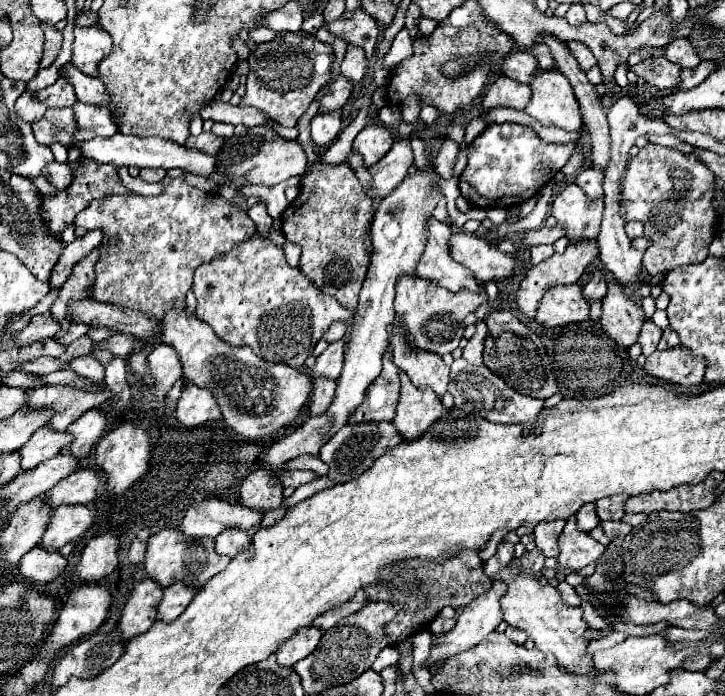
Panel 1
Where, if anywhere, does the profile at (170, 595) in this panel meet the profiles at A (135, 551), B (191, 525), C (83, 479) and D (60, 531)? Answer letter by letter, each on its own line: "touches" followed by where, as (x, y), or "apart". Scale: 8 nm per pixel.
A: apart
B: apart
C: apart
D: apart

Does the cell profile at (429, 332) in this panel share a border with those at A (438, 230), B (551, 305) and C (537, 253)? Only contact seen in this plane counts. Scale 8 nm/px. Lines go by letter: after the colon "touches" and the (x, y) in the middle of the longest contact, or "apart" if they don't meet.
A: touches (446, 288)
B: apart
C: apart

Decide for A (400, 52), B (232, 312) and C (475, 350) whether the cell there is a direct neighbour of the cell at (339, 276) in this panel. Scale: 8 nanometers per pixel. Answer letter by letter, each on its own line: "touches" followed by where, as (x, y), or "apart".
A: apart
B: touches (322, 291)
C: apart

